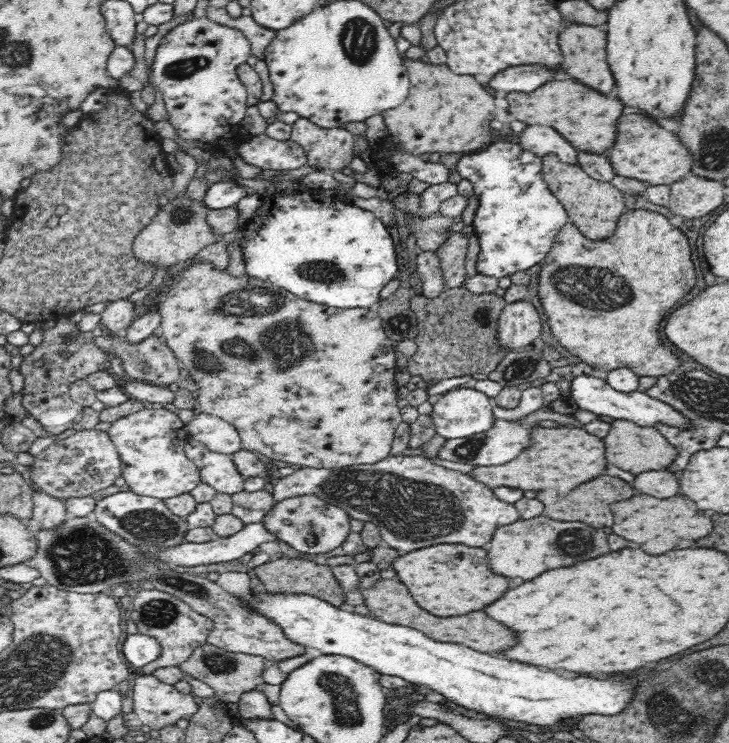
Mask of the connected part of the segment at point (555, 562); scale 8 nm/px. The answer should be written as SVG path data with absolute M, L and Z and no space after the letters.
M548 516L520 520L516 524L500 527L492 536L490 544L488 568L500 576L522 580L532 580L546 570L574 566L576 562L584 562L610 552L606 534L602 530L596 530L582 522L558 522Z

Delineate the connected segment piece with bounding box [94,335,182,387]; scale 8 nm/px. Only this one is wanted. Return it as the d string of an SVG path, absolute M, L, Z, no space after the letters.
M104 335L94 338L95 344L107 353L109 357L114 352L120 356L122 367L124 367L125 376L128 380L143 381L144 383L161 387L177 383L179 380L179 373L181 372L182 366L167 344L161 344L156 336L133 346L126 340L118 340L118 336Z

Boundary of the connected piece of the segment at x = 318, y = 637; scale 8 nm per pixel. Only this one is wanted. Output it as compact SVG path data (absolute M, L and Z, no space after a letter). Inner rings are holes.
M250 593L250 601L245 602L281 626L284 634L296 644L316 648L323 655L347 656L375 668L378 673L430 686L440 692L447 702L474 710L481 717L500 716L548 726L570 716L618 714L630 702L636 682L634 678L620 682L596 680L588 676L562 678L556 672L542 672L536 666L496 658L464 645L432 640L423 632L404 625L388 624L369 615L346 612L316 596ZM256 598L262 598L262 604L258 604Z

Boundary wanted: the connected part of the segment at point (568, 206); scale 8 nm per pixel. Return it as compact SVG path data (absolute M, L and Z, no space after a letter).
M556 155L542 157L542 176L548 190L563 204L569 222L575 224L577 229L590 240L604 240L612 236L620 216L628 209L624 205L626 196L612 183L604 183L592 179L581 165L570 165L562 162Z

